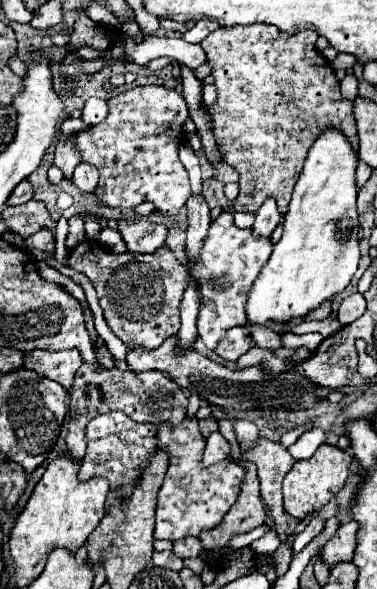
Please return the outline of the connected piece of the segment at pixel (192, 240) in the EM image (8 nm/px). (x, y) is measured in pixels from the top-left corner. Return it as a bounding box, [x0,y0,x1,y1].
[185,196,211,262]

